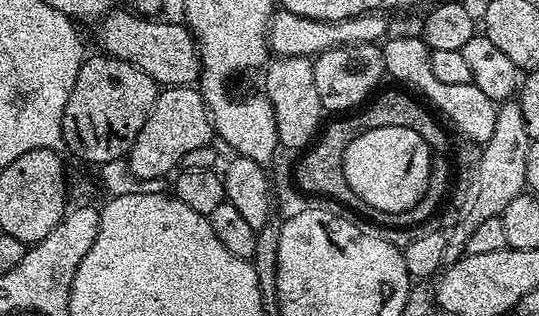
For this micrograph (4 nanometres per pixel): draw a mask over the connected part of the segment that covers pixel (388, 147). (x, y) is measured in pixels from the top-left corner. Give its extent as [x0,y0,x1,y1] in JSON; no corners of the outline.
[344,127,433,215]

